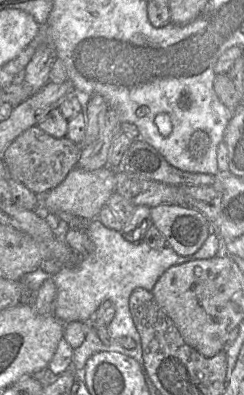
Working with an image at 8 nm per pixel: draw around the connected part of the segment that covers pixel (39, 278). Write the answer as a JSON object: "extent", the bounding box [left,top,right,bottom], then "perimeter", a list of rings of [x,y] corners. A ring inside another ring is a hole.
{"extent":[20,219,225,373],"perimeter":[[[94,219],[88,222],[86,225],[86,234],[93,244],[93,252],[85,257],[80,257],[79,263],[75,266],[62,265],[60,271],[56,274],[48,274],[40,267],[34,271],[24,274],[20,281],[24,286],[24,293],[27,290],[33,295],[38,292],[43,283],[47,280],[51,280],[57,287],[57,295],[54,302],[53,315],[61,320],[63,323],[69,323],[72,321],[80,321],[88,323],[91,321],[93,315],[105,301],[111,301],[115,307],[115,316],[113,320],[107,325],[108,333],[113,340],[110,340],[110,345],[105,345],[97,334],[97,329],[89,326],[87,328],[85,340],[82,345],[74,350],[73,363],[70,369],[73,369],[76,373],[84,371],[88,359],[99,352],[117,352],[129,356],[135,359],[143,367],[143,354],[141,346],[141,338],[133,322],[130,307],[129,298],[133,291],[137,288],[145,289],[152,292],[155,284],[159,278],[171,267],[179,265],[185,262],[194,261],[197,259],[210,259],[218,255],[219,253],[225,253],[223,251],[223,243],[215,231],[212,231],[201,248],[192,255],[181,256],[177,254],[168,245],[161,249],[151,248],[144,241],[140,243],[131,243],[127,241],[121,232],[105,227],[98,219]],[[123,337],[130,337],[135,341],[135,347],[127,349],[120,344],[120,339]]]}

